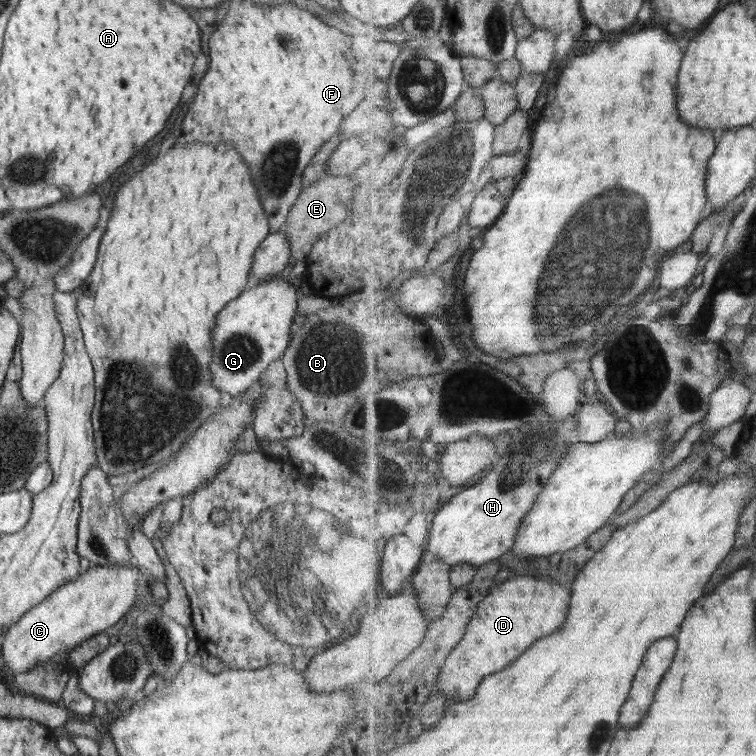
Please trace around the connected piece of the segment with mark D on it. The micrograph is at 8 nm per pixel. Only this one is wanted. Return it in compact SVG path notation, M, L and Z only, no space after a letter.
M522 576L522 578L511 579L510 582L505 582L496 584L493 587L493 591L491 595L479 604L480 612L478 612L478 616L474 618L472 624L469 626L468 634L465 636L465 639L458 645L458 648L455 648L452 651L452 654L449 655L447 663L443 668L444 672L440 674L437 686L438 691L442 690L446 697L450 700L450 703L456 702L466 702L467 700L472 700L479 693L481 684L484 682L484 679L487 676L495 675L497 672L503 671L505 668L510 667L510 664L514 664L516 660L518 660L528 649L532 648L539 640L546 638L546 636L550 636L550 634L554 634L554 632L558 632L564 624L568 622L568 618L571 616L571 610L573 609L573 589L561 582L555 581L552 579L552 576L543 576L540 578L534 578L534 576Z

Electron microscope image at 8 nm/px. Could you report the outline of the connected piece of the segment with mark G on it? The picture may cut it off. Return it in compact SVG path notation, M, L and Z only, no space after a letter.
M285 272L274 276L259 284L249 285L242 291L238 298L231 300L226 307L218 313L215 330L212 330L212 358L209 362L210 373L212 373L212 385L220 392L228 392L232 396L240 392L246 392L258 383L260 376L275 361L280 359L288 344L290 343L289 332L294 323L298 310L296 287L286 281Z

